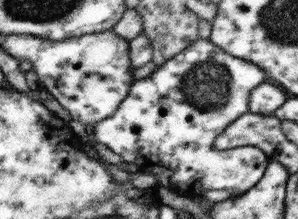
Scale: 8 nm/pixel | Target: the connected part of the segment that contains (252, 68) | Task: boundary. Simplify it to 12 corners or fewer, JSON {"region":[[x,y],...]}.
{"region":[[197,39],[93,136],[181,196],[245,194],[270,162],[214,142],[273,82]]}

